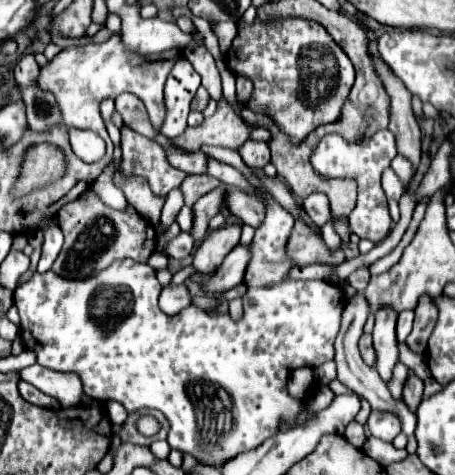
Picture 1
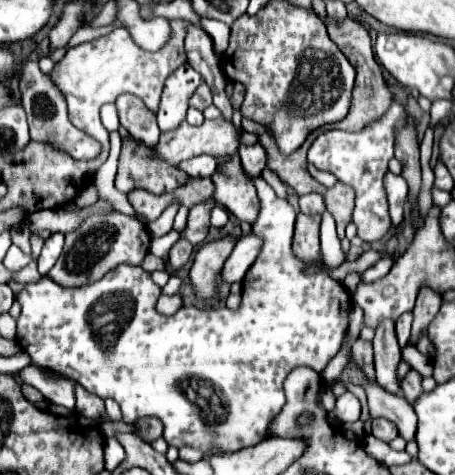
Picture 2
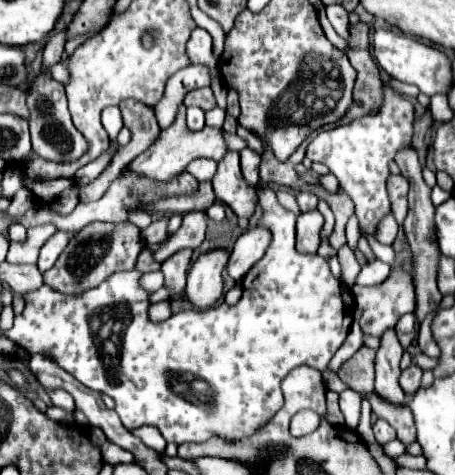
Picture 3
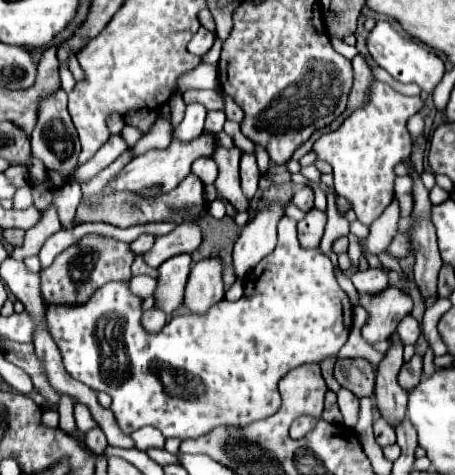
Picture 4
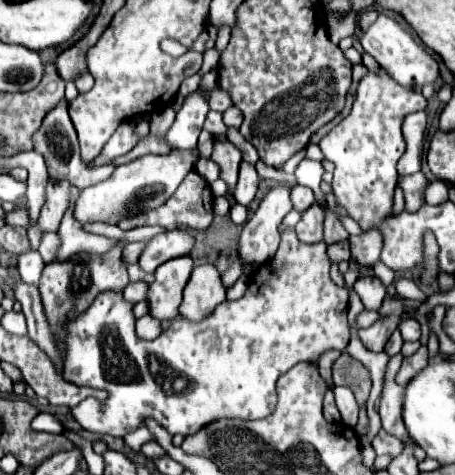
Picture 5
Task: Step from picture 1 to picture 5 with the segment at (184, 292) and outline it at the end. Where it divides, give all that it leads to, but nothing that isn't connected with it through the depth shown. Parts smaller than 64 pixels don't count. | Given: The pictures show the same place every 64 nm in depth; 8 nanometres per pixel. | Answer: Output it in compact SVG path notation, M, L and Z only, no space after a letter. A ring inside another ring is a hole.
M142 316L138 322L136 322L136 334L138 338L142 340L154 340L158 334L162 332L160 328L160 322L158 320L152 320L152 316Z

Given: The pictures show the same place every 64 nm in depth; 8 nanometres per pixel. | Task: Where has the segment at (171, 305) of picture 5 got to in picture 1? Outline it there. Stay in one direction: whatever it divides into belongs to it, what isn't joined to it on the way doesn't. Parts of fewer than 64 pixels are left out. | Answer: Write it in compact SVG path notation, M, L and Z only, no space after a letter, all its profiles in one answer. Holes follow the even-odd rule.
M180 232L174 240L168 242L166 252L170 254L170 258L174 258L174 260L182 260L182 258L190 256L192 248L194 248L194 240L192 240L192 236L190 236L188 232Z

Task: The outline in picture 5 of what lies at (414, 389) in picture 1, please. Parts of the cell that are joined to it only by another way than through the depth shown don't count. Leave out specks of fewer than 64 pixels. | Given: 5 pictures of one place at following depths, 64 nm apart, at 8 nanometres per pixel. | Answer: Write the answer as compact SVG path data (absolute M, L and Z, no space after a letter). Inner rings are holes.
M420 346L420 348L416 350L416 354L412 354L410 358L404 358L402 368L400 368L398 374L396 374L396 384L398 384L398 386L408 384L408 380L410 380L412 376L416 376L416 372L420 372L420 370L426 368L426 366L428 366L428 348L426 348L426 346Z

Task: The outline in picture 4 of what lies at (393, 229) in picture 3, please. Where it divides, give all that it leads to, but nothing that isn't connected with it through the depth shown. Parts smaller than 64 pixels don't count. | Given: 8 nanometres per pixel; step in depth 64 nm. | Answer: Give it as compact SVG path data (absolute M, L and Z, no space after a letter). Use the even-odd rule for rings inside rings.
M396 198L392 200L392 204L384 210L384 214L370 226L370 234L366 238L360 238L358 244L360 244L360 250L362 254L374 254L378 256L380 252L384 252L390 244L390 240L394 238L396 234L396 224L398 224L398 218L400 218L400 208L398 208L398 202Z

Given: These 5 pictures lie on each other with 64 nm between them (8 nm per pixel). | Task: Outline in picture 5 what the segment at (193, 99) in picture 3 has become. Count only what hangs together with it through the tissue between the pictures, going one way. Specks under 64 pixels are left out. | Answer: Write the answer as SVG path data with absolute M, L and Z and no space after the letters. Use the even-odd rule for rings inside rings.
M216 88L216 90L212 92L210 108L212 108L212 110L216 110L216 112L224 112L224 110L228 110L230 106L234 106L234 104L232 104L230 94L228 94L226 90L222 90L222 88Z

